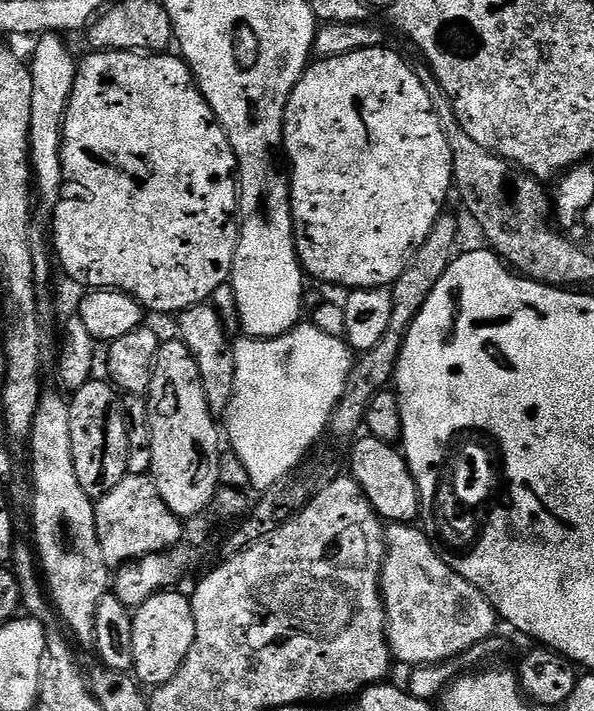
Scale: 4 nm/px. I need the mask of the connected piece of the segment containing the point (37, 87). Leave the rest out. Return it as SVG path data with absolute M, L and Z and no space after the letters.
M48 32L35 41L36 49L30 56L30 67L34 78L34 102L30 102L30 146L28 157L32 160L34 192L48 210L55 209L62 199L60 187L66 184L62 166L62 133L64 115L74 90L74 78L78 67L77 57L72 57L63 35Z

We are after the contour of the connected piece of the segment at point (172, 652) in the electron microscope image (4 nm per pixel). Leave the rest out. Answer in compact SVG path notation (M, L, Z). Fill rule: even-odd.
M180 590L155 592L146 602L135 609L132 617L134 626L134 666L132 672L141 685L159 686L170 682L174 674L186 662L190 646L194 646L194 610L191 599Z

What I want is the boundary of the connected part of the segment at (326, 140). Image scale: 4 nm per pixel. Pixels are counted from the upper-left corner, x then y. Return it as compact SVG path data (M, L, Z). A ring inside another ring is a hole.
M383 46L309 63L300 76L300 81L294 86L284 111L284 150L290 165L292 221L296 227L296 253L300 266L311 279L313 276L324 284L337 284L343 290L388 288L393 284L402 274L402 270L406 270L408 261L422 246L422 242L426 242L430 230L434 230L434 222L445 215L444 203L448 200L448 192L450 196L454 188L450 146L444 128L432 108L430 94L426 94L426 86L422 86L418 74L414 74L411 63Z

